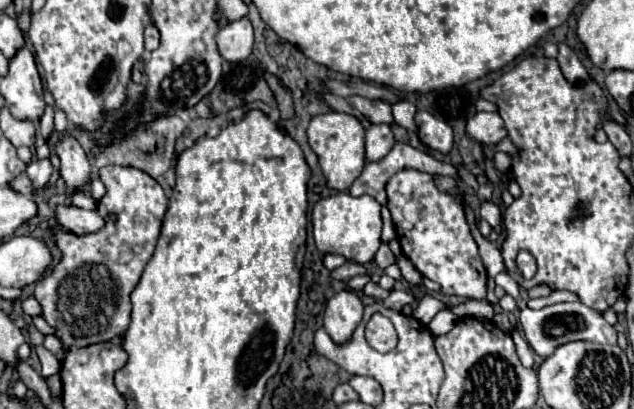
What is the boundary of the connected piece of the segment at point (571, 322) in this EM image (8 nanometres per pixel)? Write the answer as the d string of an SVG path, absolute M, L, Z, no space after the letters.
M562 302L552 304L542 310L530 310L524 308L520 312L520 326L524 332L526 342L540 358L550 358L554 350L566 342L584 340L584 342L598 342L598 344L616 344L616 330L594 310L584 306L582 302Z

